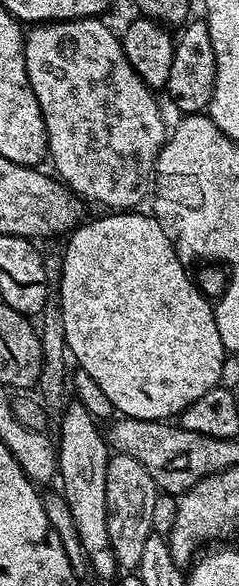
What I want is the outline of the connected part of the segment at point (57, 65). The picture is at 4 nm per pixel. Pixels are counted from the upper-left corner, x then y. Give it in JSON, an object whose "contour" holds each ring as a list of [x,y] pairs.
{"contour":[[[81,17],[75,21],[48,21],[33,26],[25,39],[24,63],[44,115],[48,157],[51,162],[54,160],[53,172],[71,193],[87,202],[107,205],[105,208],[110,211],[137,210],[146,192],[151,192],[154,164],[167,139],[168,124],[154,98],[157,97],[155,90],[146,85],[144,79],[136,75],[132,63],[128,63],[119,34],[113,33],[98,17]]]}

